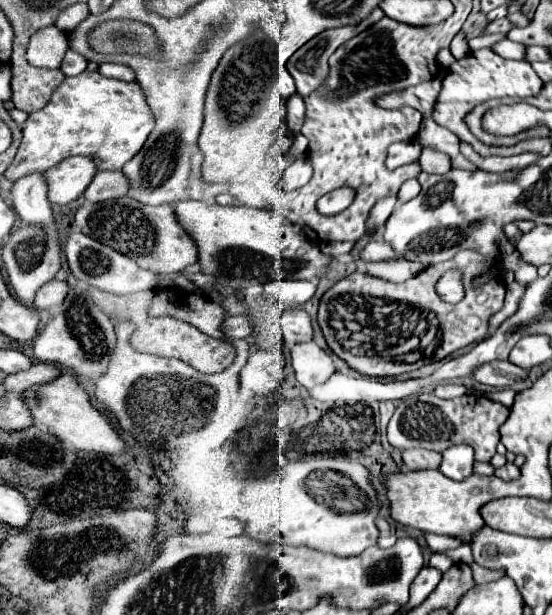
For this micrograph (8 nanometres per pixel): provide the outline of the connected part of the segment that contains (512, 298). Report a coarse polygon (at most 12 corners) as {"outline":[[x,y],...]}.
{"outline":[[517,282],[507,284],[505,304],[493,314],[489,332],[497,328],[513,310],[525,292]]}

